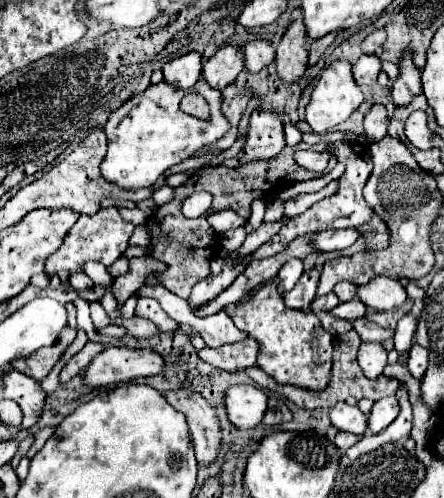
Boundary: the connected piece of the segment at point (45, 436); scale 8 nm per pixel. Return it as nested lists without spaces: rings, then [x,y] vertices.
[[[45,427],[35,434],[35,440],[29,451],[27,457],[32,459],[34,455],[44,446],[46,441],[54,434],[55,428]]]

